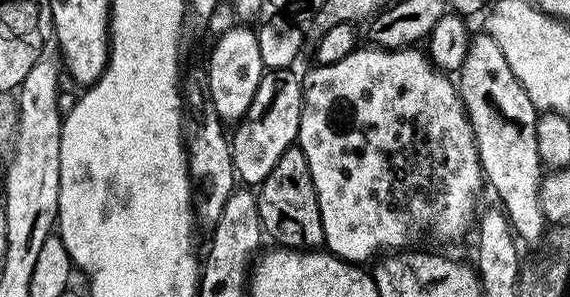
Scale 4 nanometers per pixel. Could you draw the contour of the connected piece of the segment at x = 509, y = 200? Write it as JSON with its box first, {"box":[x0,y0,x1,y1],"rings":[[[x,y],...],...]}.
{"box":[458,32,546,246],"rings":[[[477,32],[468,43],[466,59],[458,70],[458,88],[464,110],[468,113],[470,127],[474,131],[474,139],[480,156],[480,166],[484,172],[484,180],[500,196],[499,204],[508,214],[512,231],[525,246],[539,246],[546,230],[544,212],[540,206],[540,182],[542,180],[542,164],[539,159],[537,136],[535,135],[537,107],[530,101],[530,96],[522,87],[522,83],[514,77],[513,71],[506,63],[502,50],[487,33]]]}

